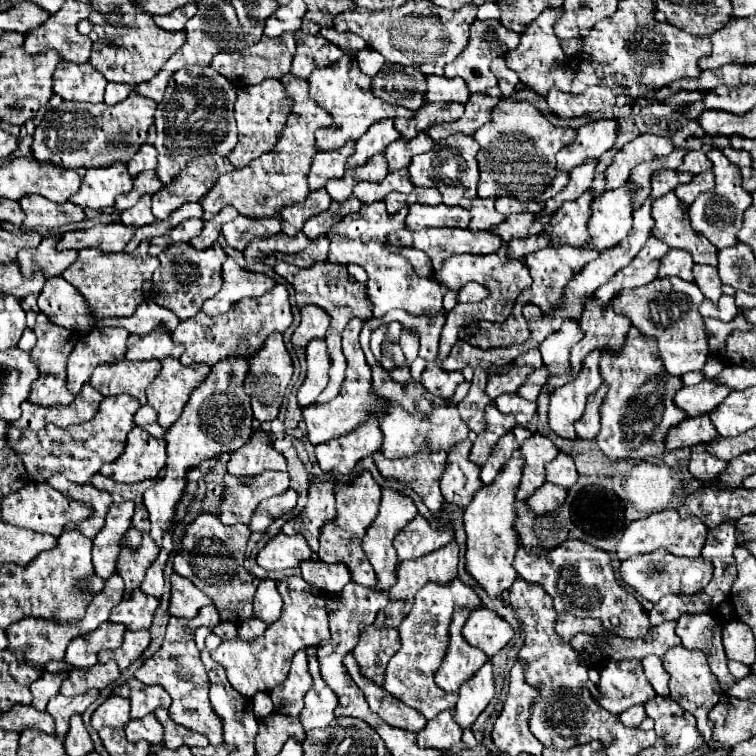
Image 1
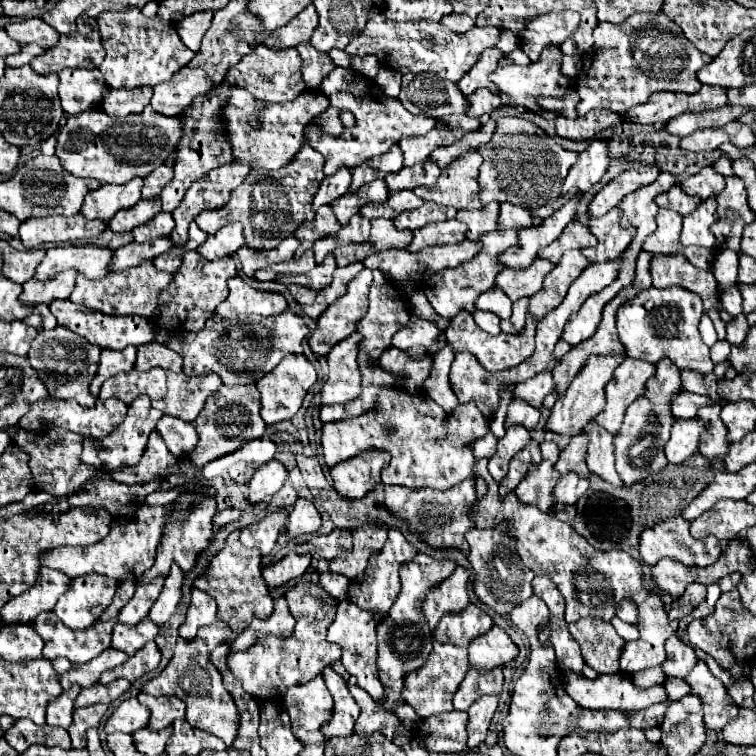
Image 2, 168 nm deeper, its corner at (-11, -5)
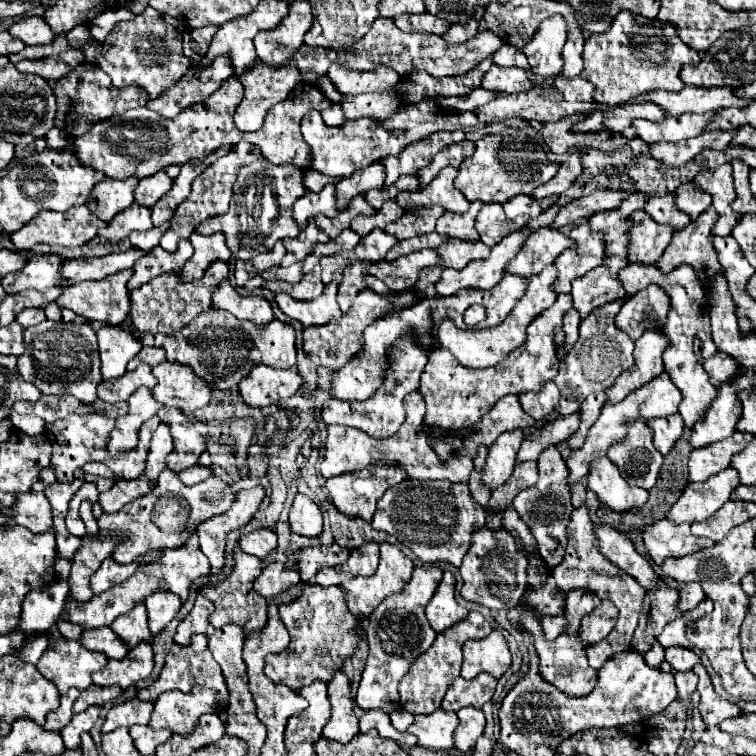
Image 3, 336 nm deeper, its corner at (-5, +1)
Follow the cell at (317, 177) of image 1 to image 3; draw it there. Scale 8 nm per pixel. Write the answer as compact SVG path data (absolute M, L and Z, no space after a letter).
M329 183L323 191L305 193L301 199L297 199L293 203L293 219L297 221L299 229L305 229L309 219L317 217L319 213L323 213L331 219L337 217L337 209L335 209L335 201L333 201L333 189L335 189L335 185Z

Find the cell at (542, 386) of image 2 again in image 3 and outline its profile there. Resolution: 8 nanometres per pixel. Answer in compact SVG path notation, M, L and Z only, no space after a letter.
M549 381L549 385L545 385L545 389L541 389L541 393L523 393L519 397L523 411L533 417L535 421L545 421L547 415L557 407L559 403L559 389L553 381Z

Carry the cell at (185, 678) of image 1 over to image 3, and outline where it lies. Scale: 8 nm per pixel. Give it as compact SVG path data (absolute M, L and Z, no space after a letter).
M201 635L193 637L193 645L189 645L189 647L181 647L181 645L175 645L175 643L173 643L171 651L169 651L167 657L165 657L165 665L163 665L161 675L157 677L157 681L155 681L153 685L141 689L141 691L137 693L137 699L153 703L153 701L161 695L161 691L189 691L189 687L193 687L193 685L215 687L217 693L221 693L221 697L229 697L229 693L225 691L225 681L223 681L221 669L219 669L219 665L215 663L213 655L209 653L207 637L201 637Z

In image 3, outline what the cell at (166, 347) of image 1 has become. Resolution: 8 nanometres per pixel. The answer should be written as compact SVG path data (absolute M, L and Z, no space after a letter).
M143 347L137 357L133 361L129 361L127 365L127 371L131 371L137 363L149 363L149 365L159 365L161 361L165 361L165 351L161 347Z

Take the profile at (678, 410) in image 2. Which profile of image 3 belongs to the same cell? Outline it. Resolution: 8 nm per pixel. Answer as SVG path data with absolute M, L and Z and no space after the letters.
M661 373L661 377L655 377L653 381L649 381L649 385L643 385L641 389L633 391L631 395L627 395L621 403L615 405L605 405L605 409L601 409L599 419L595 421L593 429L589 431L589 437L585 441L585 445L577 451L573 451L573 455L567 459L567 467L569 467L569 483L579 481L581 477L585 477L591 469L591 463L597 457L607 455L607 449L615 443L625 441L627 437L627 421L637 421L637 419L651 419L651 417L667 417L677 413L677 407L681 403L681 391L673 385L673 381L669 379L667 373Z

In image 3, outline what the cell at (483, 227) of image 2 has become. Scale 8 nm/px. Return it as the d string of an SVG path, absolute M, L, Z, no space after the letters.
M475 201L465 213L443 213L443 217L439 217L437 221L437 233L445 237L455 237L461 241L477 241L475 217L479 215L481 207L483 205Z

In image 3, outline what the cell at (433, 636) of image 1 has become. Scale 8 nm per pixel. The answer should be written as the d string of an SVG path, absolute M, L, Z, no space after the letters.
M471 611L467 615L467 619L461 621L461 625L455 625L453 629L447 629L445 633L437 635L433 645L411 665L409 673L401 679L401 683L399 683L401 707L405 711L409 711L411 715L425 715L425 713L433 713L435 709L439 709L447 687L459 677L461 661L463 661L463 643L469 641L469 639L483 639L491 631L493 629L483 619L483 615Z

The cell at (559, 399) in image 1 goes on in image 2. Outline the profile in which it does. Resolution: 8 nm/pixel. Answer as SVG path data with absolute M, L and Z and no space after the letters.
M589 421L583 429L583 435L587 435L587 467L597 473L599 477L603 477L605 481L609 481L611 485L621 487L621 479L613 467L613 435L609 431L605 431L601 425L597 425L595 421Z

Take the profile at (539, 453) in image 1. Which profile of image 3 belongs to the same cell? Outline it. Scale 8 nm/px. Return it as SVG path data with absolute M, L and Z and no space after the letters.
M557 447L553 449L545 449L545 453L541 453L539 457L539 481L521 491L515 499L513 499L513 507L519 513L519 517L525 521L525 525L529 527L531 535L537 541L537 549L541 559L553 569L563 561L565 549L567 549L567 523L571 519L571 487L569 487L569 469L561 457L561 453L557 451Z

